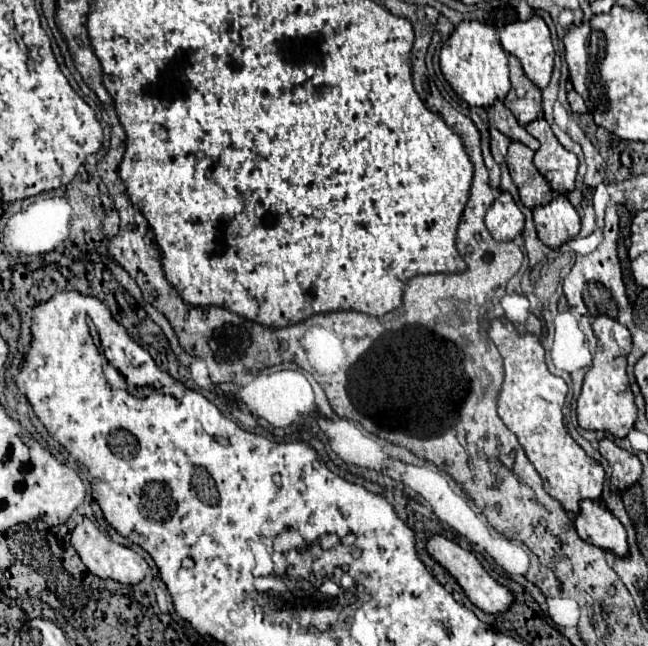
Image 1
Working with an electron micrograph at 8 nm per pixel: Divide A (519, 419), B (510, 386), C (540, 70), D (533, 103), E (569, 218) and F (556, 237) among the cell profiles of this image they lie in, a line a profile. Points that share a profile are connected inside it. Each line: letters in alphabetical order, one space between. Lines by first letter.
A B
C
D
E F

